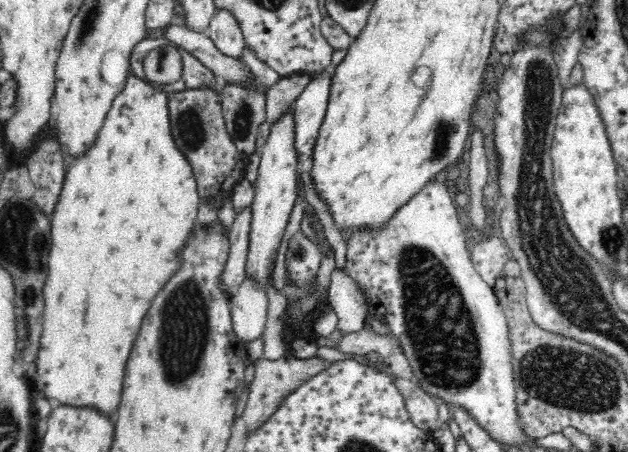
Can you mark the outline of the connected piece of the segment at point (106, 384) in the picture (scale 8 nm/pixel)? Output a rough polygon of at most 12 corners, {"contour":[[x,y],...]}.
{"contour":[[126,77],[50,214],[36,386],[110,416],[201,198]]}

